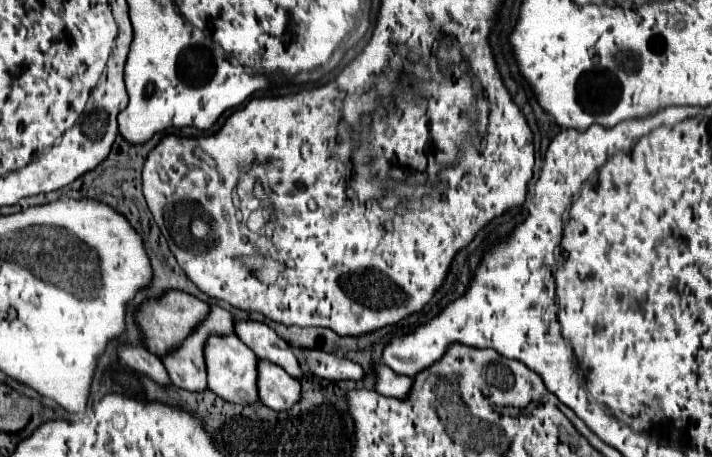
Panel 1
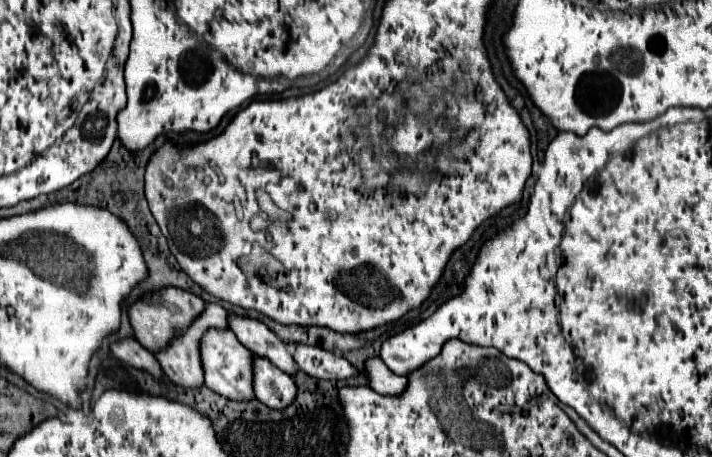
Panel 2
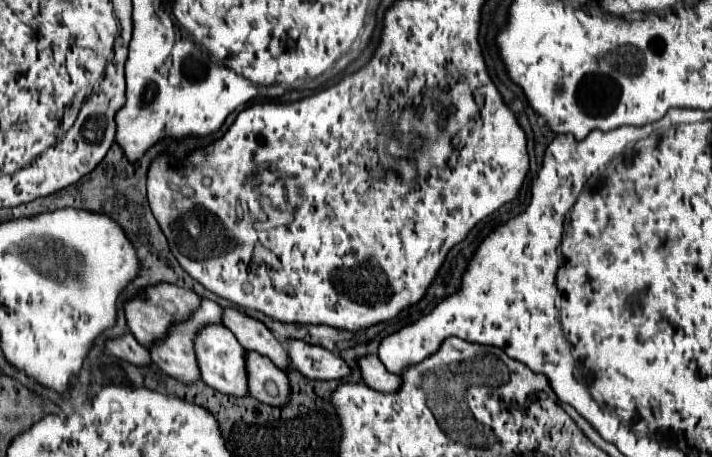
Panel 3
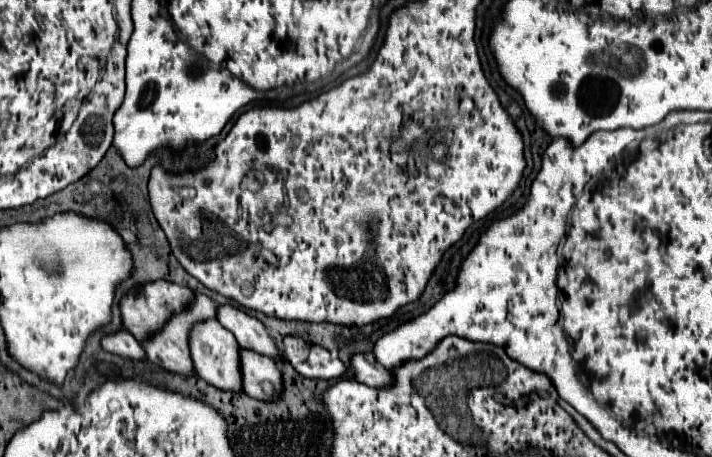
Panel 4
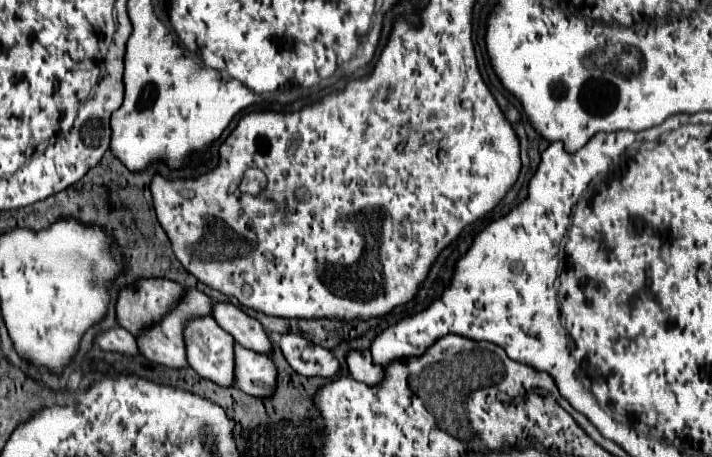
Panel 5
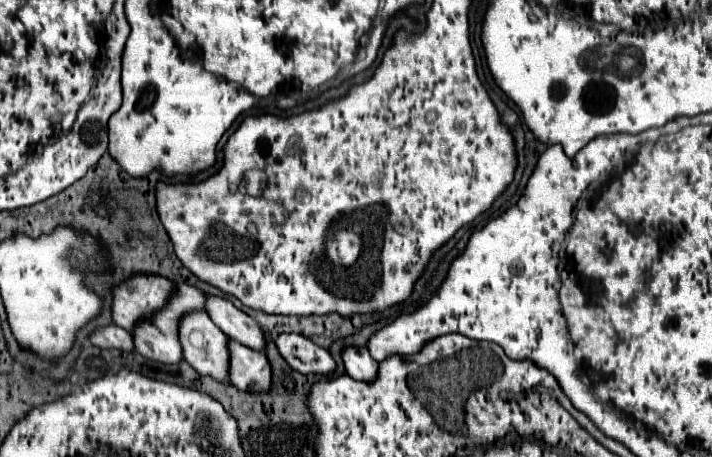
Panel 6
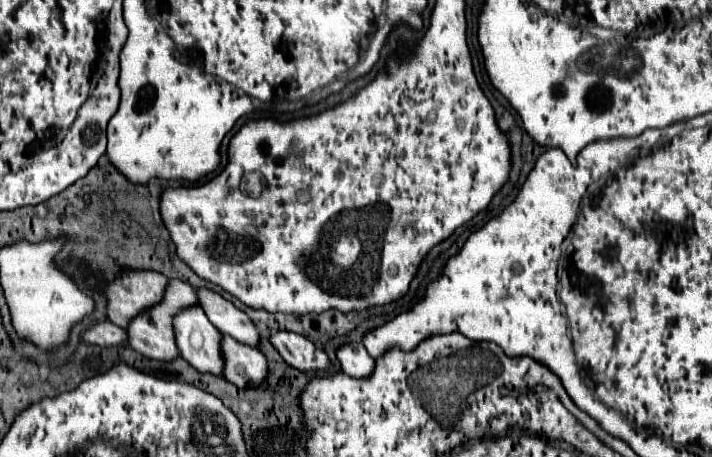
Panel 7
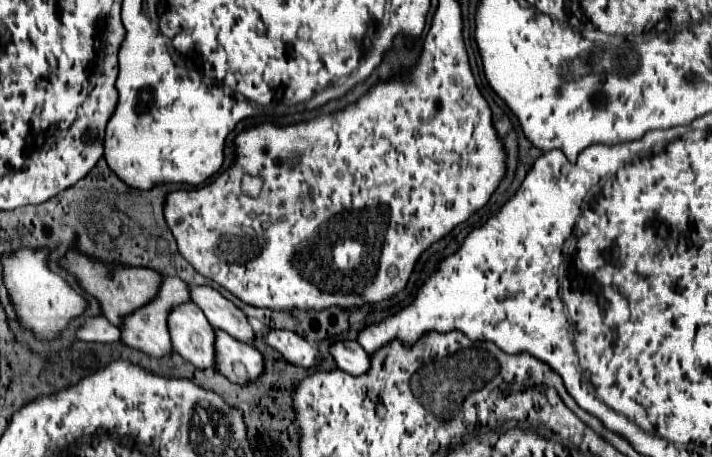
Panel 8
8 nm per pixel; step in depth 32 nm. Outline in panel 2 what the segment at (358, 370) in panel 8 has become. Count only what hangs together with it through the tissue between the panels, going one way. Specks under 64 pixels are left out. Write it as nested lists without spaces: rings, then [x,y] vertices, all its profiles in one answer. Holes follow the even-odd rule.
[[[378,356],[364,362],[364,374],[368,376],[370,388],[378,394],[400,394],[406,388],[406,376],[392,374]]]

